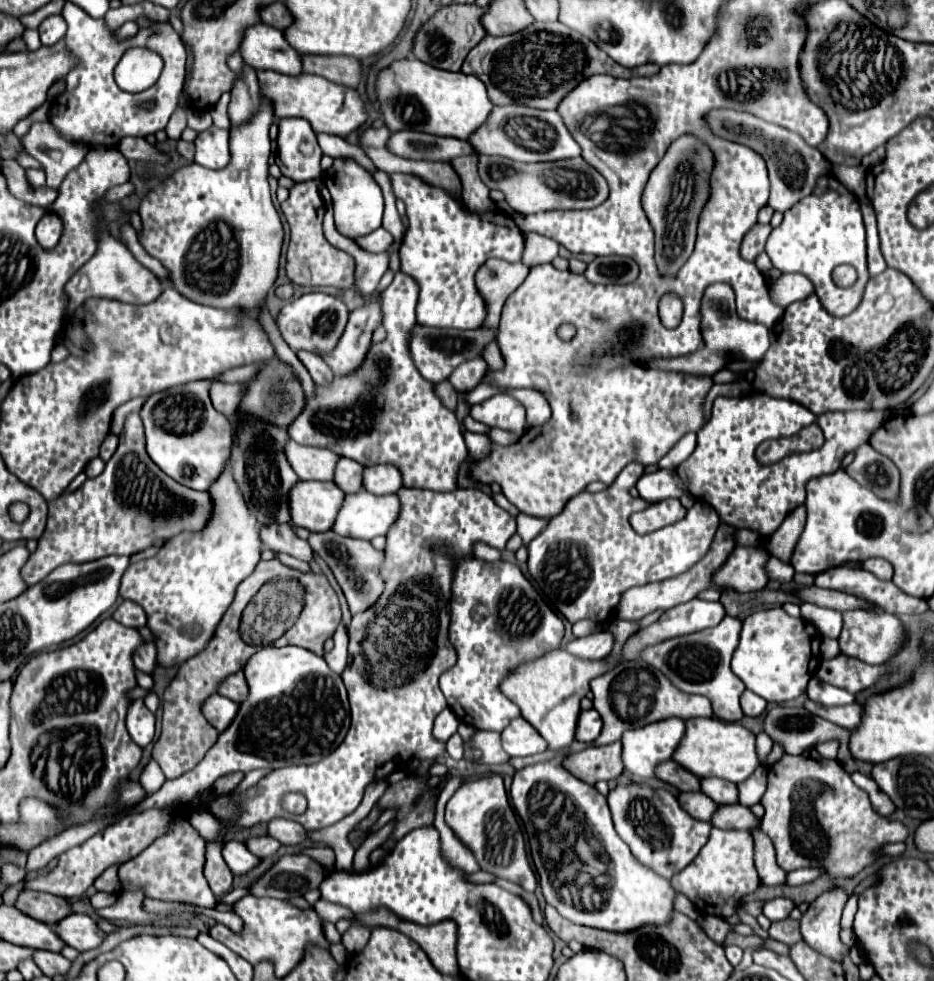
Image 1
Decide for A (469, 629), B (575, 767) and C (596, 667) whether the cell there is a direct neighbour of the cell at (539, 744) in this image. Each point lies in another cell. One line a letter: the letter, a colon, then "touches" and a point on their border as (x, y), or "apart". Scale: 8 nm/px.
A: touches (510, 722)
B: apart
C: touches (536, 730)

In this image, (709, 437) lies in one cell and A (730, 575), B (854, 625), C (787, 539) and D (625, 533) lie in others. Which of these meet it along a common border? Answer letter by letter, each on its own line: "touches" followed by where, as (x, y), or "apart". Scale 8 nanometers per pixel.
A: touches (748, 546)
B: apart
C: touches (781, 522)
D: touches (710, 506)

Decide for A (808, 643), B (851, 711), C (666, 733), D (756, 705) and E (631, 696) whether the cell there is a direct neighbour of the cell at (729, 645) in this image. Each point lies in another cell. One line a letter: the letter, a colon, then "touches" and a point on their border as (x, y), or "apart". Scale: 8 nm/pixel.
A: touches (732, 657)
B: apart
C: apart
D: touches (740, 703)
E: touches (677, 686)

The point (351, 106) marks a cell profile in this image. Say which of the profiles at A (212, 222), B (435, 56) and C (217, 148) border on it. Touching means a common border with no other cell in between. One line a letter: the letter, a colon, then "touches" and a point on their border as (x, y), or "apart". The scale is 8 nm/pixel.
A: touches (271, 107)
B: apart
C: apart

